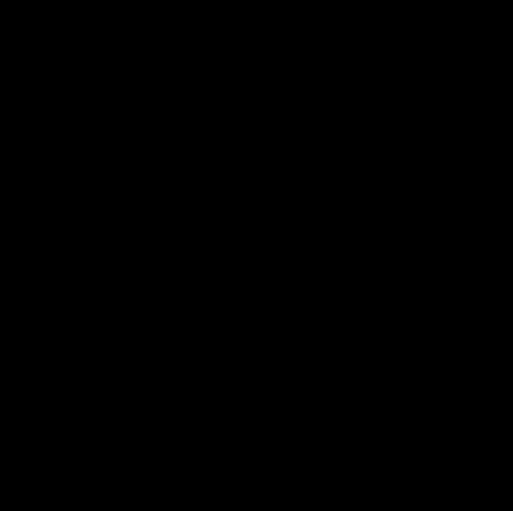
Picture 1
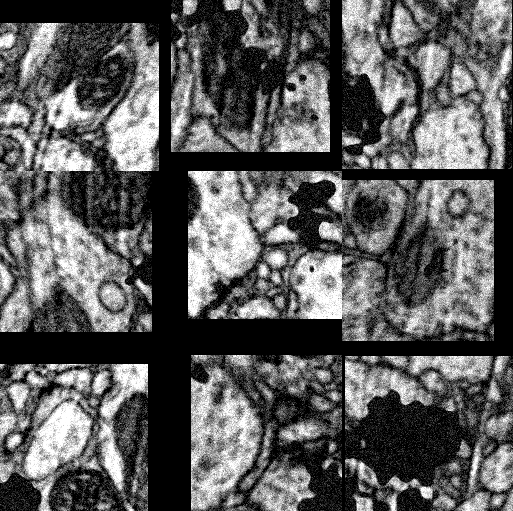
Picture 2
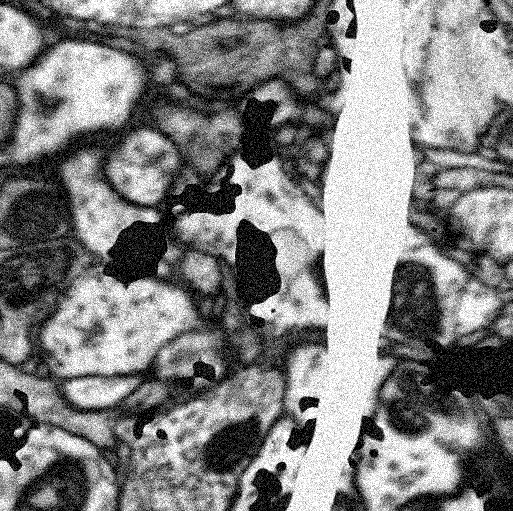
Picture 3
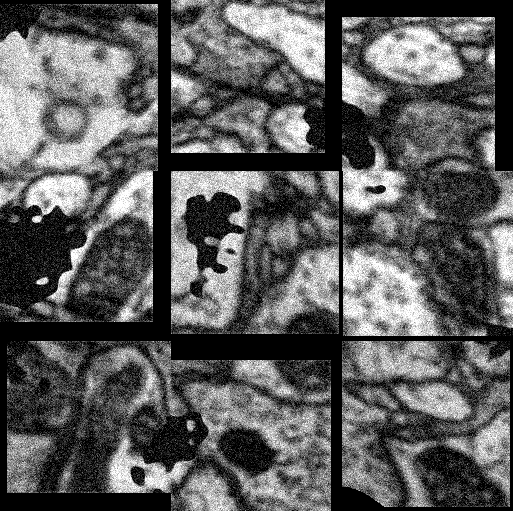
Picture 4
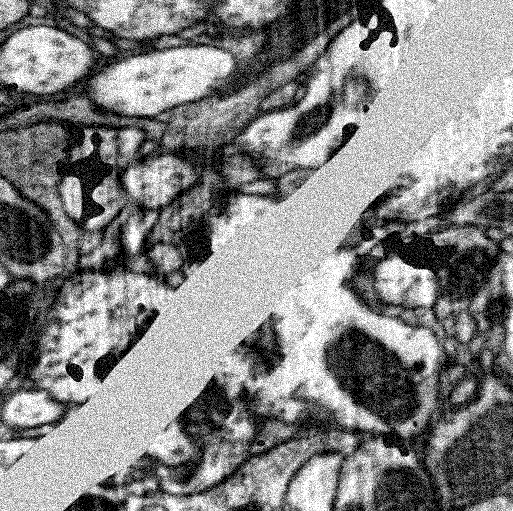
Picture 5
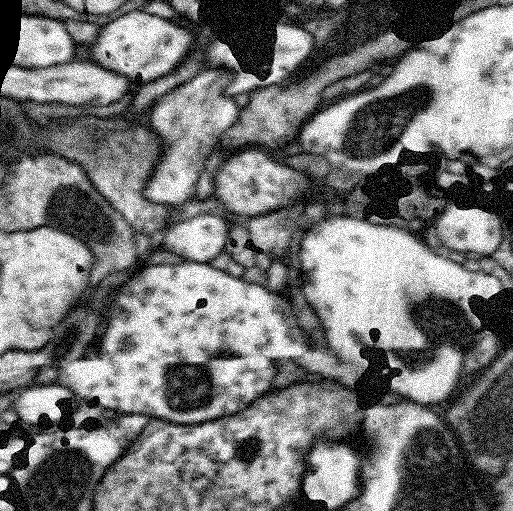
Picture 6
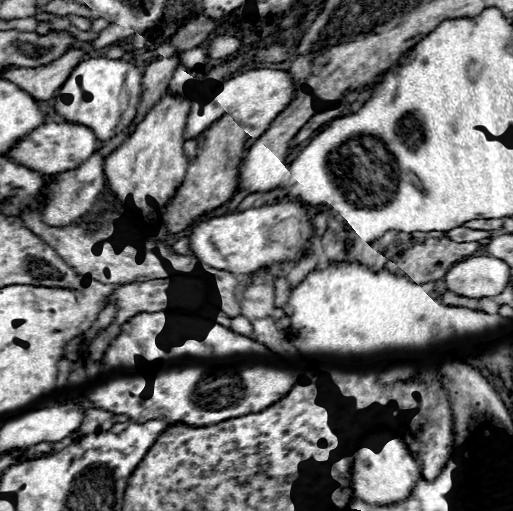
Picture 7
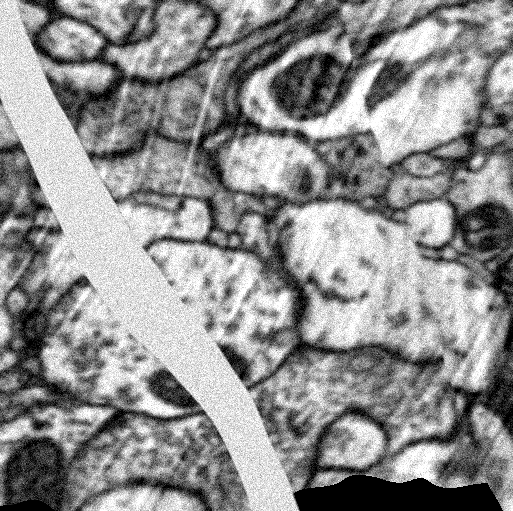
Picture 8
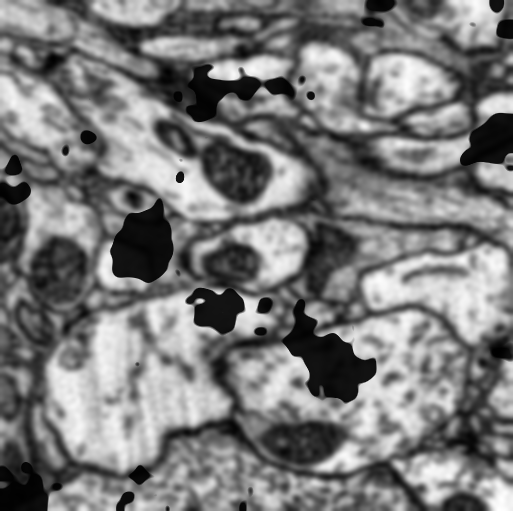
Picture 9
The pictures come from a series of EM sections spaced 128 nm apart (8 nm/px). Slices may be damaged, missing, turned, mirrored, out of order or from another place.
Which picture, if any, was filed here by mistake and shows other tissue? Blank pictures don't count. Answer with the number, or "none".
2

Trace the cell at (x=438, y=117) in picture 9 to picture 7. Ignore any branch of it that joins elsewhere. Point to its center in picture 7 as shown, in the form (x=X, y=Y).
(x=50, y=150)

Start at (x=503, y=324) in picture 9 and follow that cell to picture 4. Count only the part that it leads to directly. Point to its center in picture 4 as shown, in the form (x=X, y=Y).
(x=305, y=181)

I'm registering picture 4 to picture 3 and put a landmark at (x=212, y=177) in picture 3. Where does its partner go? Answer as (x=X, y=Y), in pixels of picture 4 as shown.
(x=254, y=132)

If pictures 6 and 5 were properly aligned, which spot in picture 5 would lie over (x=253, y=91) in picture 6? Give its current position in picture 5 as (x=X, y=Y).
(x=181, y=106)

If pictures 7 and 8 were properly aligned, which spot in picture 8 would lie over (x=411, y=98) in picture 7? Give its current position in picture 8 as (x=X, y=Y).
(x=399, y=52)

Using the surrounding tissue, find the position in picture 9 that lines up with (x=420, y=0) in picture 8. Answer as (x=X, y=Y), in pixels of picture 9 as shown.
(x=126, y=52)

